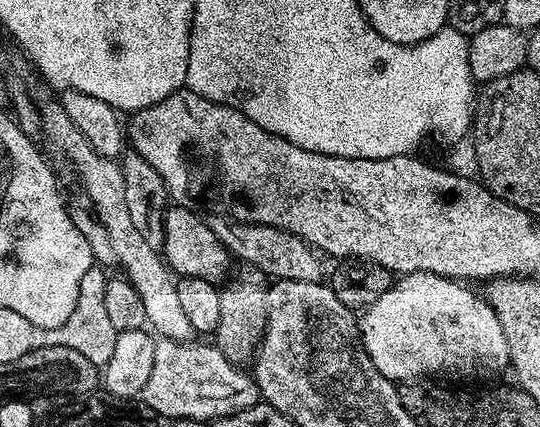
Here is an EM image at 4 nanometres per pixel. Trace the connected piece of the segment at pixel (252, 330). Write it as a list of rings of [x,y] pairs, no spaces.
[[[243,264],[238,268],[240,270],[236,274],[234,271],[220,289],[221,324],[217,324],[213,342],[230,362],[244,364],[243,362],[250,363],[254,359],[255,352],[259,349],[259,341],[262,340],[263,332],[267,329],[269,278],[255,266]]]

